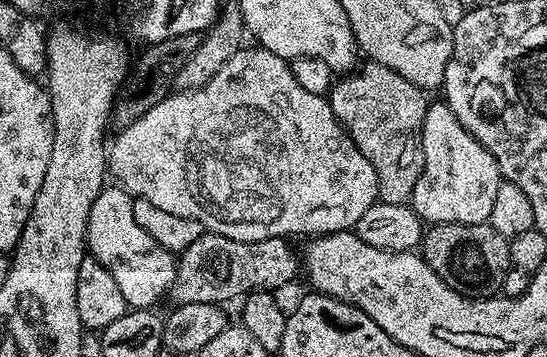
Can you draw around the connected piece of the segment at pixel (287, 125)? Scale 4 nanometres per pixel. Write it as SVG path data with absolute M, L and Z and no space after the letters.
M261 46L243 47L216 74L212 74L212 82L200 86L195 92L179 92L166 96L144 118L136 118L132 126L121 129L118 137L113 137L108 148L108 168L119 185L125 188L131 196L152 202L160 210L168 210L168 214L180 214L180 218L196 218L202 223L206 232L215 232L218 236L239 240L245 244L255 244L258 240L268 238L291 238L290 236L329 236L332 232L345 232L353 229L364 218L364 210L368 210L378 200L378 183L376 170L372 170L372 162L360 154L354 145L349 131L339 124L336 114L332 114L332 106L325 95L317 96L309 92L300 81L294 77L291 65L284 58L272 54Z

